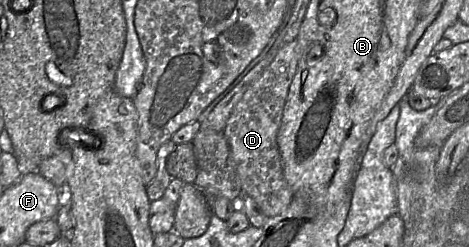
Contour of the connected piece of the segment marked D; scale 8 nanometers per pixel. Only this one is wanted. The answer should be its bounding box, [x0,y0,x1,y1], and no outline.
[223,39,300,217]

